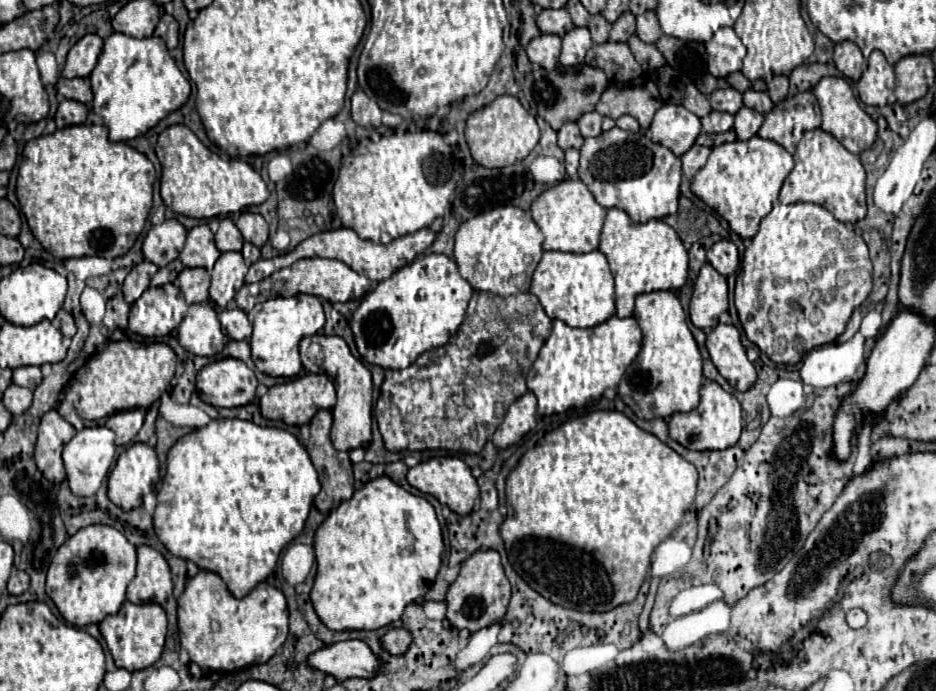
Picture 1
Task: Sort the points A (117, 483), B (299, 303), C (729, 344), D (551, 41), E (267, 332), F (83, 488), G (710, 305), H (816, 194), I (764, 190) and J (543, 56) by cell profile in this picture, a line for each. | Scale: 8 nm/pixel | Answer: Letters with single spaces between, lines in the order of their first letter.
A
B E
C
D J
F
G
H
I

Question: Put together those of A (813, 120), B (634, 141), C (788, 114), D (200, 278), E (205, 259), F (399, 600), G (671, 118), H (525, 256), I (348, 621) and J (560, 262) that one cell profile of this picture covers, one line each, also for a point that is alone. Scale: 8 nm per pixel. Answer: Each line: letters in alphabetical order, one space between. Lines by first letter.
A C
B
D
E
F I
G
H
J

